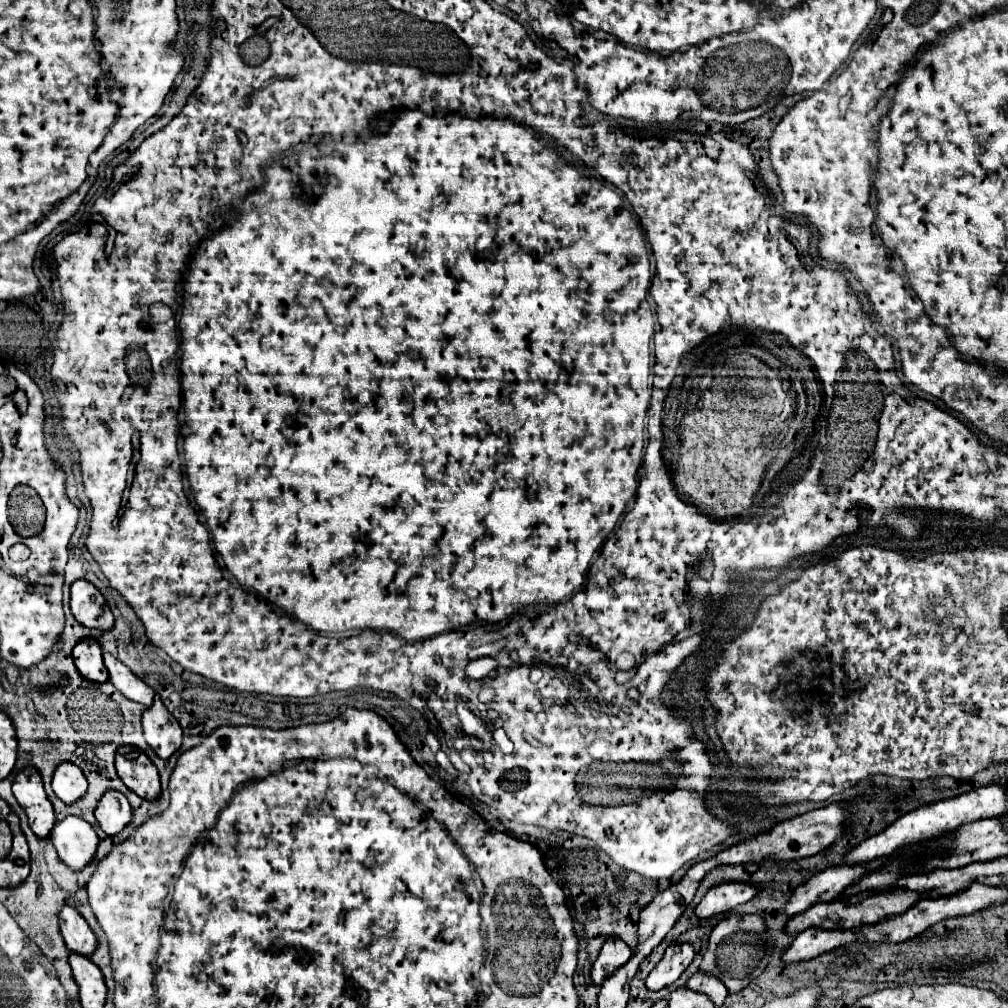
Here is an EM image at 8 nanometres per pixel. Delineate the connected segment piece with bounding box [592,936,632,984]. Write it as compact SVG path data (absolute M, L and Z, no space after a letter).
M608 936L602 944L598 960L592 966L594 984L604 982L604 978L612 974L612 970L618 970L620 966L624 966L624 962L628 962L630 956L632 956L632 950L626 946L626 942L622 942L620 938Z

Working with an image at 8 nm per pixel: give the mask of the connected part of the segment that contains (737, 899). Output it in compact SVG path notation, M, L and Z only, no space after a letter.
M746 882L718 884L718 886L710 888L710 892L706 892L702 902L696 906L696 916L710 918L714 914L728 912L728 910L736 908L738 904L752 900L756 894L758 894L758 888L754 884L746 884Z

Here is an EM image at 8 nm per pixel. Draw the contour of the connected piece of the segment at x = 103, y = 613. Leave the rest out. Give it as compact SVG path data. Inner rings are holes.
M76 580L72 584L70 610L74 618L86 628L110 630L114 626L114 616L104 596L86 580Z

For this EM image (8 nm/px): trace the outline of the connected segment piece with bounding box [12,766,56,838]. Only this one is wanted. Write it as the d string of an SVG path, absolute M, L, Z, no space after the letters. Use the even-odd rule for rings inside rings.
M30 766L24 768L20 774L16 774L12 792L18 804L26 810L32 832L38 838L48 838L56 824L56 816L54 816L50 800L46 798L40 774Z

